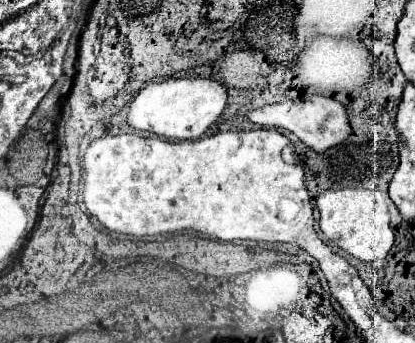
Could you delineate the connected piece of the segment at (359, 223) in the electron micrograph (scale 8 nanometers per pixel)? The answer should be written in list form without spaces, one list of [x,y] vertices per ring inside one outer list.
[[[357,187],[327,189],[317,197],[317,207],[321,211],[319,227],[325,233],[325,237],[345,253],[369,263],[383,261],[395,241],[387,205],[389,199],[379,191],[357,189]]]

